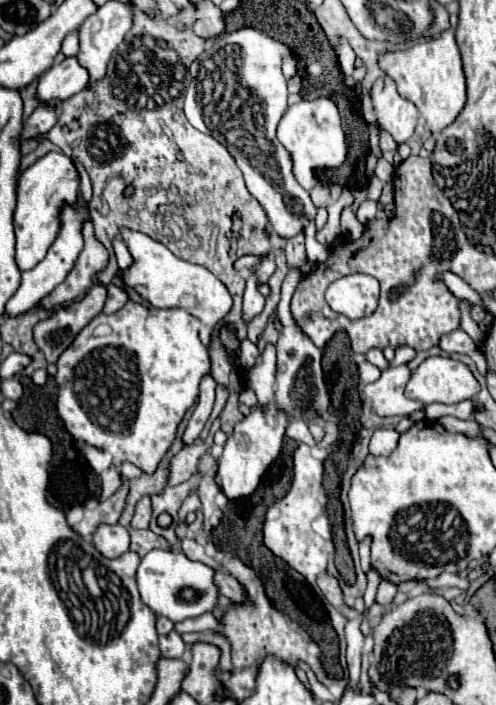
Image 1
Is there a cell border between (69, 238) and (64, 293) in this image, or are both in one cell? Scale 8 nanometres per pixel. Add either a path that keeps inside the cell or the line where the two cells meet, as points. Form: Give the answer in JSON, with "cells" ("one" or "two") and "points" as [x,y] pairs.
{"cells":"two","points":[[45,297],[65,281],[69,272],[73,270],[74,265],[77,263],[79,254],[81,254],[84,248],[84,238],[82,235],[84,225]]}

